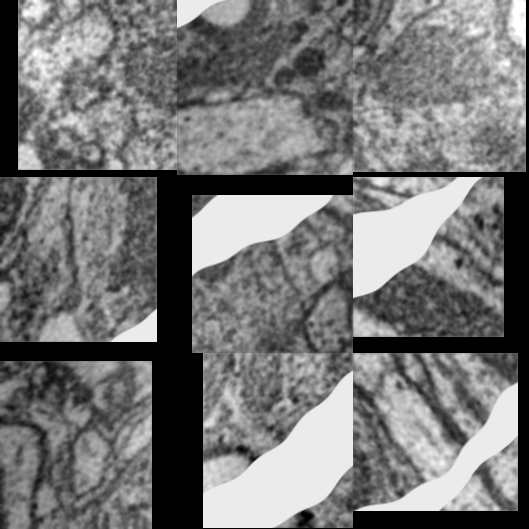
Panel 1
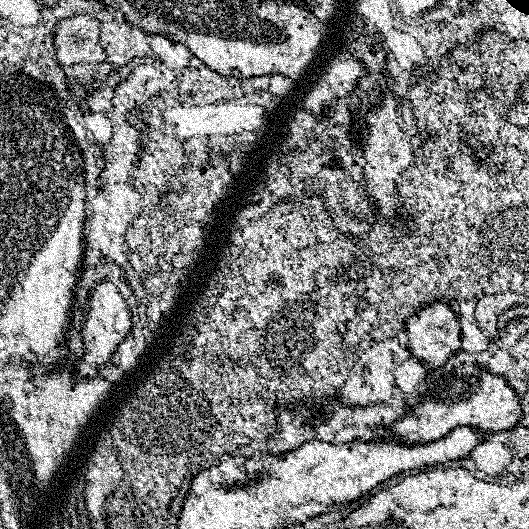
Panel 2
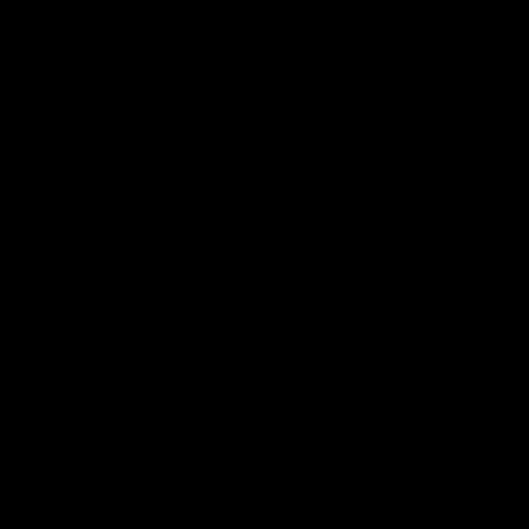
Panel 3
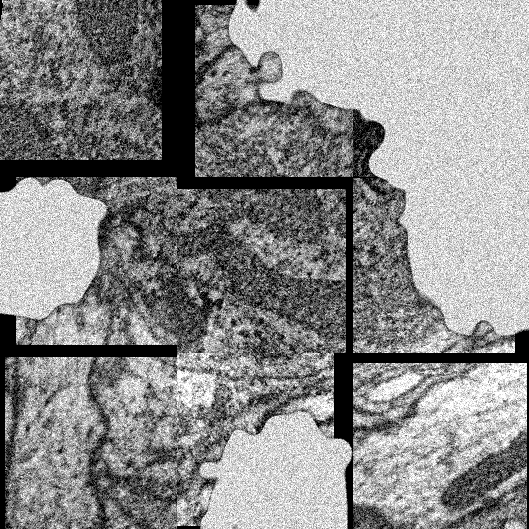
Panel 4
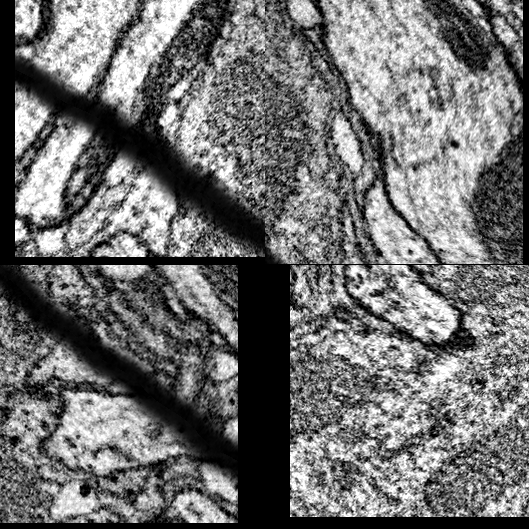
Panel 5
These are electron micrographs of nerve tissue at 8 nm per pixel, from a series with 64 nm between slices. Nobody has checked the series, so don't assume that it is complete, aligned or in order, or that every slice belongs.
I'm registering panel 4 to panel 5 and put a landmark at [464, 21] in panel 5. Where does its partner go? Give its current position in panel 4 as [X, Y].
[499, 477]

